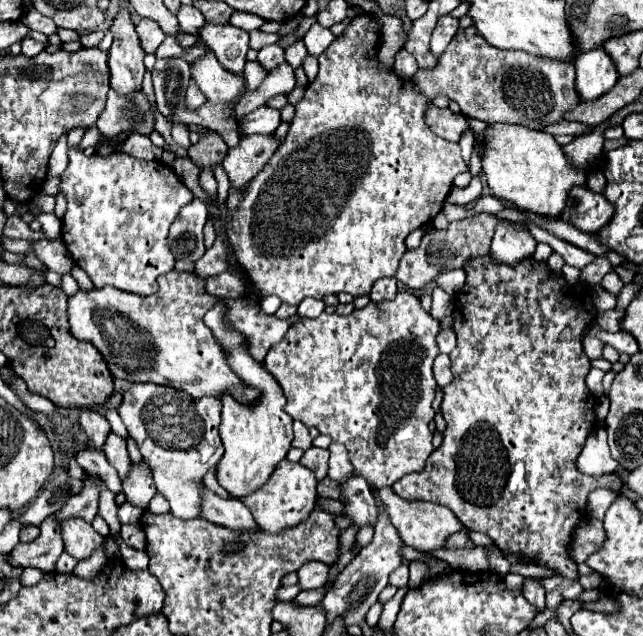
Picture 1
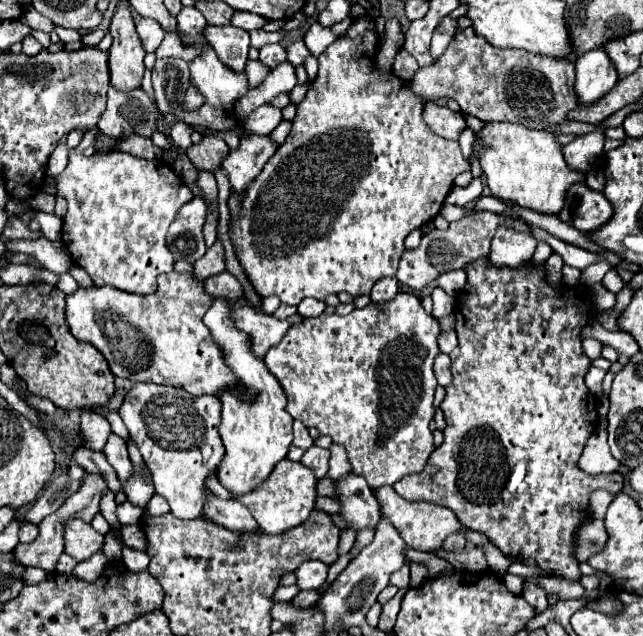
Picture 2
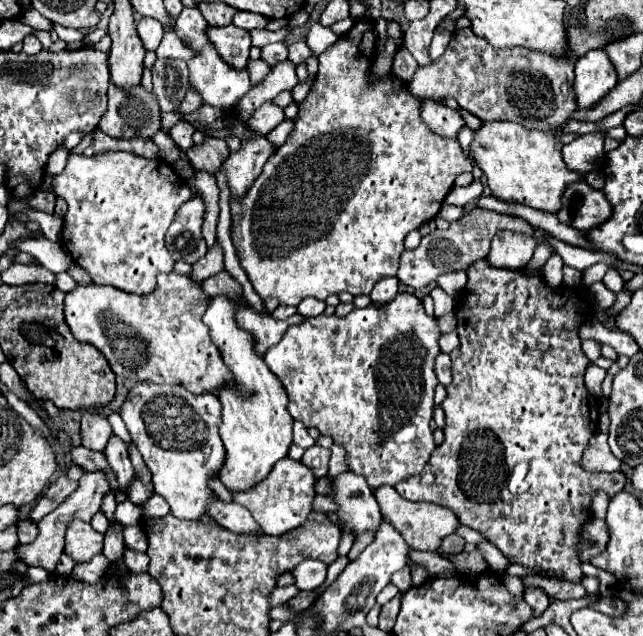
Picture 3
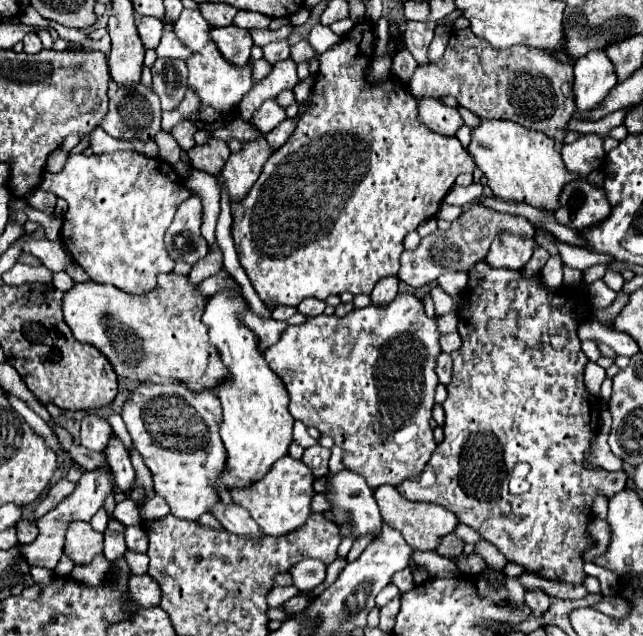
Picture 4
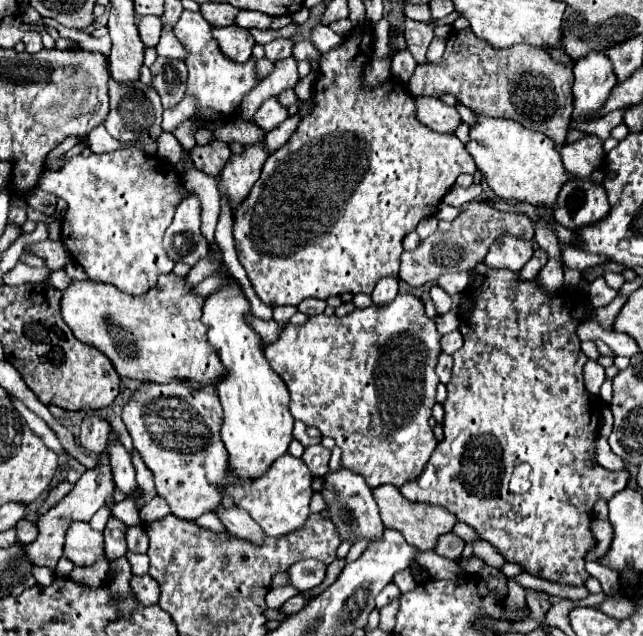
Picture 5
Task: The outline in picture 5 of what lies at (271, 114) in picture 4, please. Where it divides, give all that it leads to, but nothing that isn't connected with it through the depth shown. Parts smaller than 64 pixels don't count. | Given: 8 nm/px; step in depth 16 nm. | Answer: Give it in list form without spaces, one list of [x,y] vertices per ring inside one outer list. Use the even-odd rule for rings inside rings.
[[[270,98],[270,100],[266,100],[266,102],[256,110],[256,114],[252,116],[252,122],[254,122],[260,130],[270,132],[272,128],[276,128],[276,126],[278,126],[280,122],[284,122],[286,118],[288,118],[286,108],[280,106],[276,98]]]

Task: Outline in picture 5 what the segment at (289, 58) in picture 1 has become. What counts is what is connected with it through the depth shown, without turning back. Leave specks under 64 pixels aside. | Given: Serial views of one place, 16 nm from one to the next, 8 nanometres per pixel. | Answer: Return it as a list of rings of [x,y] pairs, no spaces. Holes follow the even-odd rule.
[[[304,40],[304,42],[296,42],[294,46],[292,46],[292,58],[296,60],[296,62],[300,62],[300,60],[314,60],[314,58],[320,58],[322,54],[308,42],[308,40]]]

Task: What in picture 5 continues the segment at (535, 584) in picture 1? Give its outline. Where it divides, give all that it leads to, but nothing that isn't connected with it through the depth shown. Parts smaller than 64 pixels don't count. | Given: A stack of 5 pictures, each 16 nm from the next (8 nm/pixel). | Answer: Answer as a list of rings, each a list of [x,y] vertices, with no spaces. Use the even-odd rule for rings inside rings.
[[[536,592],[536,594],[526,594],[526,604],[530,608],[530,616],[536,620],[544,620],[544,614],[550,608],[550,600],[544,592]]]

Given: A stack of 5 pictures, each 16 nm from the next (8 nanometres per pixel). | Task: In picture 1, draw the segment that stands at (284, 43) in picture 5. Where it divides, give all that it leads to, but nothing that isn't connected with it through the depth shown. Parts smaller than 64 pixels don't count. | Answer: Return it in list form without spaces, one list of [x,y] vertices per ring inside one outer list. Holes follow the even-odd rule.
[[[272,44],[272,46],[266,46],[266,48],[262,48],[260,52],[258,52],[258,64],[266,70],[266,72],[270,72],[270,70],[274,70],[276,66],[280,66],[282,62],[284,62],[284,50],[278,46],[278,44]]]

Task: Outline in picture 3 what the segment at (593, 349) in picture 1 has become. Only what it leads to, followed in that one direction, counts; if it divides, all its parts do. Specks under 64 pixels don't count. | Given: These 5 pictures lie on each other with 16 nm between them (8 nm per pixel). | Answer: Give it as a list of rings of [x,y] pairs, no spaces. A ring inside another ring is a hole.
[[[584,340],[582,342],[582,350],[590,360],[600,358],[600,342],[598,340]]]

